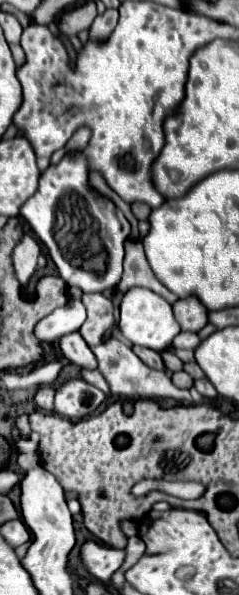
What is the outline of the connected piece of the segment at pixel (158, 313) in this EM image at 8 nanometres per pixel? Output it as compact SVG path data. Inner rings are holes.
M133 287L129 289L119 303L119 311L121 311L121 319L119 319L119 329L123 331L123 335L133 343L133 345L141 345L153 351L163 353L171 343L173 337L181 331L179 323L173 317L171 305L157 293L153 293L151 289L145 287Z

